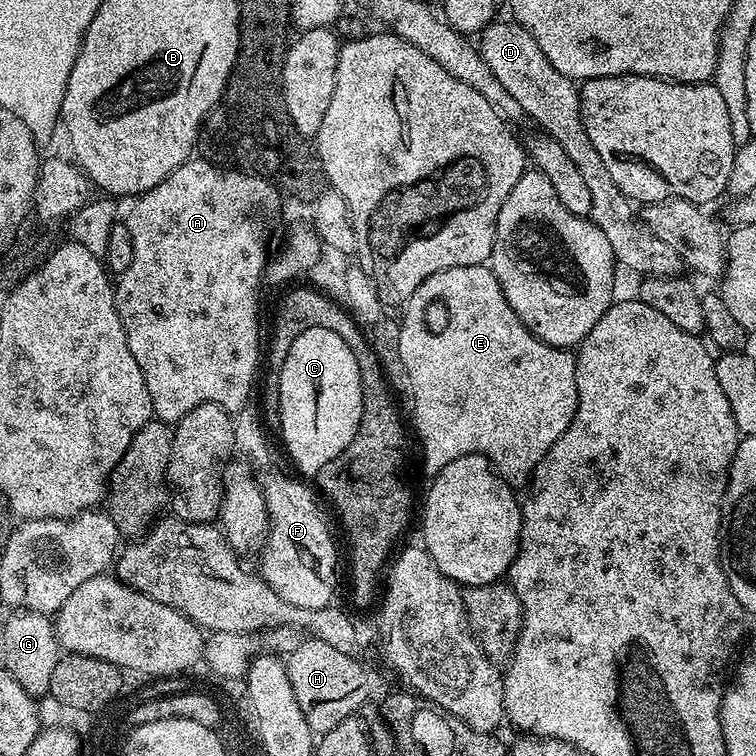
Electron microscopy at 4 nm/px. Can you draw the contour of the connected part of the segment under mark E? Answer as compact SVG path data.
M484 264L474 266L458 266L447 268L438 274L430 274L426 282L422 282L414 290L408 303L403 305L404 320L399 321L400 337L398 338L398 350L402 350L402 362L406 365L403 375L408 379L412 387L412 420L416 423L416 436L420 439L420 452L424 455L424 468L429 477L436 476L443 468L450 466L454 458L462 458L466 454L478 454L484 456L492 463L493 468L499 472L501 478L507 484L519 486L527 481L532 472L546 458L550 446L566 434L574 414L578 410L578 382L576 381L576 358L569 349L555 348L546 342L539 340L525 324L520 321L518 314L510 310L510 302L506 302L506 294L502 294L502 286L498 278L493 274L491 267Z

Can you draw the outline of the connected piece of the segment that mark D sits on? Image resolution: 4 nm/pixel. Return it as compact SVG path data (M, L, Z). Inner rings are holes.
M508 18L502 20L489 24L483 32L479 33L479 52L486 65L493 70L495 77L502 82L503 86L506 86L507 93L525 110L527 119L532 124L534 122L542 127L539 129L542 129L547 135L553 136L558 142L558 146L562 146L562 150L566 150L566 154L570 154L570 162L574 162L574 166L582 173L582 179L590 190L590 202L592 203L590 219L598 226L598 230L602 230L602 234L606 234L606 238L610 242L610 250L614 250L617 265L621 269L629 268L632 272L641 272L639 275L644 278L681 275L685 271L686 265L684 259L678 254L678 250L666 246L666 242L662 242L662 238L658 238L654 234L654 230L650 230L650 226L646 226L644 219L638 215L637 209L636 212L632 209L635 208L633 201L629 200L626 194L622 194L622 190L618 190L614 178L610 178L610 170L606 170L606 165L602 163L598 150L594 150L594 142L590 142L590 134L586 134L584 123L580 117L580 94L577 85L570 78L558 74L558 70L554 70L554 66L550 66L550 58L546 58L546 54L542 54L542 50L538 50L538 42L534 42L534 38L530 38L530 34L522 25Z

